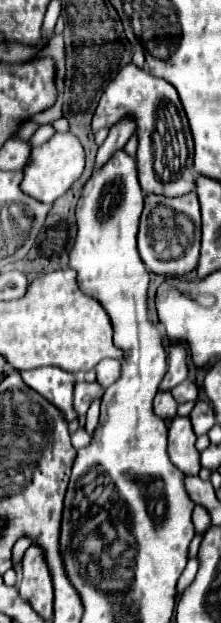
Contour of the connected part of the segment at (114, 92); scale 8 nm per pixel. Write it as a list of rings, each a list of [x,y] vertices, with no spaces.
[[[128,64],[128,66],[124,66],[118,74],[116,74],[116,78],[112,78],[110,82],[108,82],[108,86],[104,88],[104,94],[102,94],[102,98],[100,98],[100,104],[98,104],[98,108],[96,108],[96,114],[94,114],[94,132],[96,130],[100,130],[102,126],[108,126],[110,128],[110,124],[116,124],[116,120],[120,120],[122,116],[134,116],[136,118],[136,124],[138,124],[138,138],[140,138],[140,144],[138,144],[138,154],[136,154],[136,160],[138,160],[138,180],[140,180],[140,186],[142,186],[142,192],[144,192],[144,196],[148,196],[148,194],[162,194],[162,196],[182,196],[182,194],[188,194],[188,192],[192,192],[192,190],[196,190],[196,178],[194,178],[194,170],[192,170],[192,164],[188,162],[188,166],[184,168],[184,172],[182,172],[182,176],[174,182],[174,184],[164,184],[164,182],[160,182],[158,178],[156,178],[156,174],[154,174],[154,168],[152,168],[152,164],[154,164],[154,148],[152,148],[152,152],[150,152],[150,138],[152,138],[152,134],[154,134],[154,130],[156,130],[156,120],[158,120],[158,108],[160,108],[160,104],[162,102],[172,102],[174,106],[176,106],[176,110],[180,112],[180,116],[182,116],[182,120],[184,120],[184,112],[182,112],[182,104],[180,104],[180,98],[178,98],[178,92],[176,92],[176,88],[172,86],[172,84],[168,84],[166,80],[162,80],[162,78],[154,78],[152,74],[148,74],[148,72],[144,72],[142,68],[138,68],[138,66],[134,66],[134,64]]]

